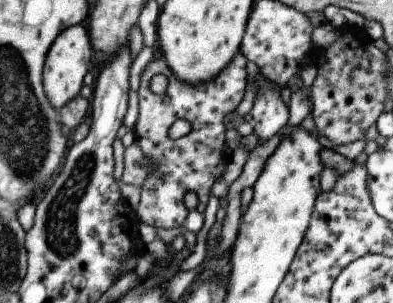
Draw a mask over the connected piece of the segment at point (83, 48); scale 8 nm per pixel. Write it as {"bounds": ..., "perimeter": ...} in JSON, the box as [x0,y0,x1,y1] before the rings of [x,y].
{"bounds":[43,24,93,111],"perimeter":[[[85,24],[70,27],[68,31],[62,31],[48,50],[43,67],[43,88],[49,102],[60,111],[69,101],[72,101],[84,85],[84,77],[91,70],[93,57],[93,45],[91,37],[88,37],[88,29]]]}

